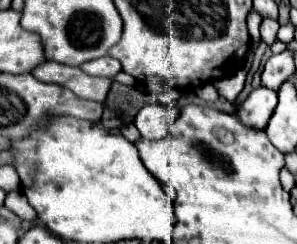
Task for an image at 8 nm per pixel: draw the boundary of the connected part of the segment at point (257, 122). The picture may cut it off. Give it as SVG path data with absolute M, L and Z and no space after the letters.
M256 88L242 102L236 116L244 122L244 126L248 124L252 130L264 130L270 122L270 116L272 116L274 108L276 108L276 102L278 102L278 98L276 98L274 90Z

